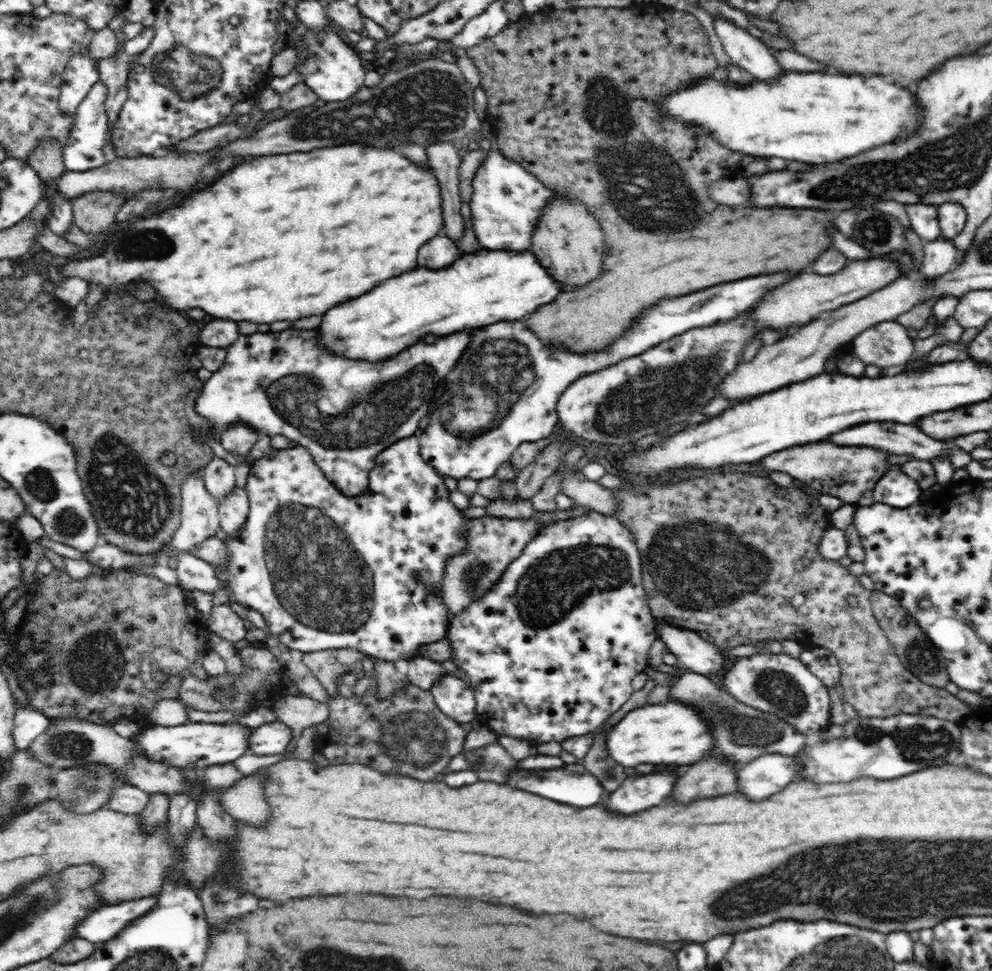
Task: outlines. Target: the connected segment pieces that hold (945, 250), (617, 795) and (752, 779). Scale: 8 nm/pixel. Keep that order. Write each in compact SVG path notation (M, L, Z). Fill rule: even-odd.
M939 238L924 243L923 262L919 278L933 279L952 270L957 264L957 252L953 240Z
M656 772L644 776L628 778L616 792L608 798L608 808L620 814L636 814L646 808L658 806L668 792L672 792L672 784L676 784L676 774L672 772Z
M763 754L737 768L738 784L752 800L764 800L795 781L795 754Z

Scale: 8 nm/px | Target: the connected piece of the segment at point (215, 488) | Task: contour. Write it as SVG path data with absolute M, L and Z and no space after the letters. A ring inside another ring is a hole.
M219 457L212 459L202 470L204 485L217 504L236 488L234 470L233 465Z

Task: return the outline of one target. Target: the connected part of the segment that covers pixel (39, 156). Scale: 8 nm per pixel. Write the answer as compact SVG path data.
M55 140L36 145L26 162L44 182L54 181L67 172L63 162L63 148Z

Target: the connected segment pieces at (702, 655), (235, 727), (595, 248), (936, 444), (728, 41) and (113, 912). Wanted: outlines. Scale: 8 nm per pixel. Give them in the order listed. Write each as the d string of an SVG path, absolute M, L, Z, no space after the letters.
M657 626L658 640L668 647L670 653L677 656L678 667L687 668L704 675L724 672L726 657L718 653L718 648L711 642L702 639L696 631L682 627Z
M190 722L188 724L176 725L156 725L148 730L140 732L136 736L133 754L135 756L145 756L151 762L162 761L180 770L203 769L217 764L232 763L236 758L244 756L247 750L247 737L249 729L238 723L202 723Z
M560 195L560 204L540 220L540 232L536 232L536 240L532 240L531 246L544 270L565 293L580 290L602 275L606 250L605 235L596 217L583 204L568 200L564 195Z
M862 422L856 426L850 426L846 430L840 430L832 436L826 438L828 442L834 443L843 447L862 447L868 446L870 448L877 448L886 454L892 456L900 456L900 454L908 455L910 458L920 460L930 460L938 458L939 456L948 455L952 461L952 467L966 468L972 462L970 453L963 451L960 447L954 445L950 439L946 441L938 440L926 435L924 431L920 431L918 427L908 424L898 424L896 422Z
M718 15L713 17L713 23L723 49L737 67L762 81L772 80L784 74L779 61L774 60L771 49L766 47L758 37L752 36L746 29Z
M142 898L118 906L102 906L88 916L88 924L80 928L80 938L93 943L108 942L118 934L118 930L124 930L132 920L143 917L152 904L154 902Z

